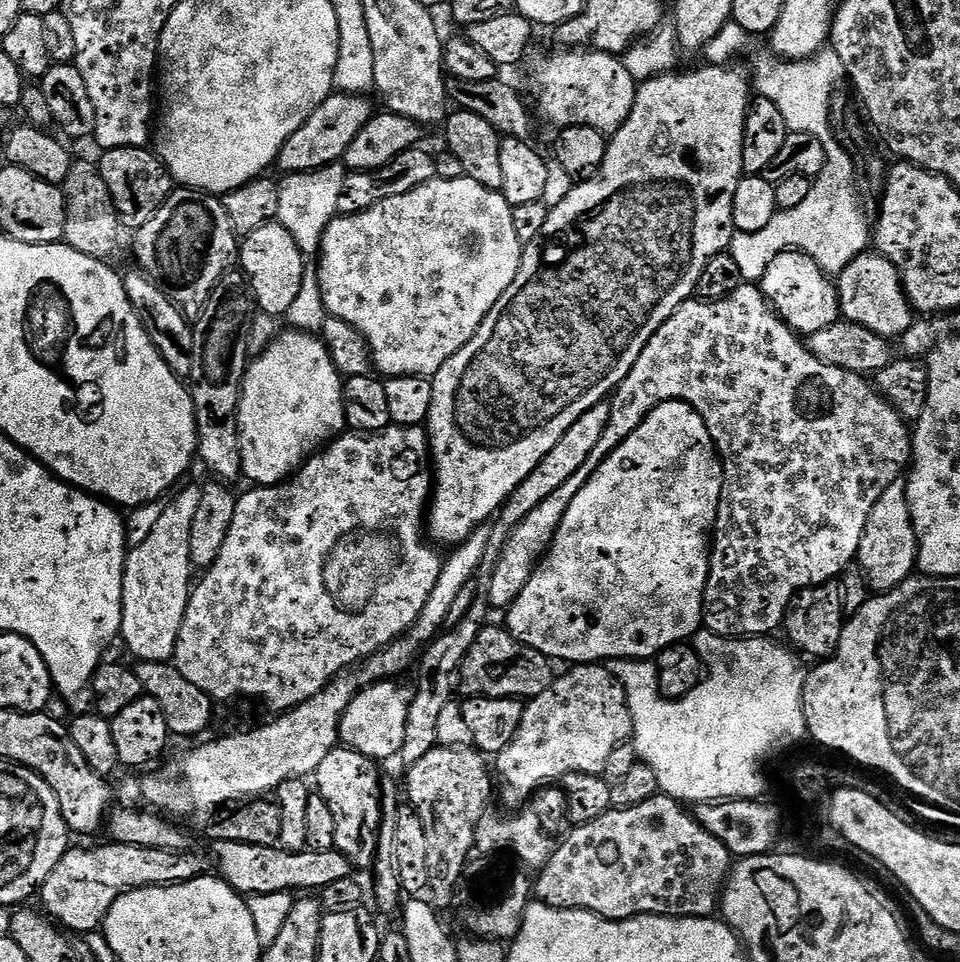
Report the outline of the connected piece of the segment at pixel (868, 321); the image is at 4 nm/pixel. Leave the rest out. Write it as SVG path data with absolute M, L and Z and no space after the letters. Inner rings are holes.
M863 252L838 277L840 315L852 324L864 325L885 338L899 338L914 322L914 307L904 290L900 270L886 256Z

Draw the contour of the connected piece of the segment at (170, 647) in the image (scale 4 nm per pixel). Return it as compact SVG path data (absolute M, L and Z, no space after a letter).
M199 487L183 488L164 504L156 528L146 542L129 551L124 564L120 636L122 644L124 640L137 661L162 662L175 657L178 630L182 630L182 618L192 596L194 569L190 558L190 532L204 494Z

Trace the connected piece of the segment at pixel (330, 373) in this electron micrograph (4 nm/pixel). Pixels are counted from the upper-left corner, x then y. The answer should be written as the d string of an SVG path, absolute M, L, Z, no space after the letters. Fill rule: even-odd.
M281 331L269 347L249 363L248 371L244 374L244 388L240 392L243 475L249 476L251 483L256 486L281 483L289 479L317 449L341 435L345 428L346 384L332 361L327 344L319 335L311 332Z

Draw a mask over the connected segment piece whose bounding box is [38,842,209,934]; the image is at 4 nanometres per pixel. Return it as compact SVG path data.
M107 843L100 844L97 848L69 847L58 866L50 870L50 878L46 878L46 882L38 890L38 900L44 903L42 906L47 915L69 933L87 934L97 931L123 892L190 882L209 871L209 857L199 856L195 850L171 852L133 844Z

